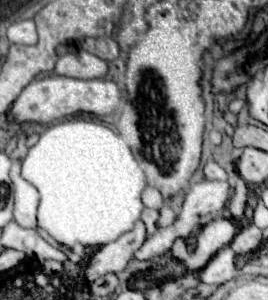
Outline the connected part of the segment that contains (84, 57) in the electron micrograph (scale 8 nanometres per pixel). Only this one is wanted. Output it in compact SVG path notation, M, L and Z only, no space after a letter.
M76 51L76 53L66 53L58 59L56 75L66 75L66 77L76 77L76 79L98 79L108 73L106 61L100 57L88 53L88 51Z

